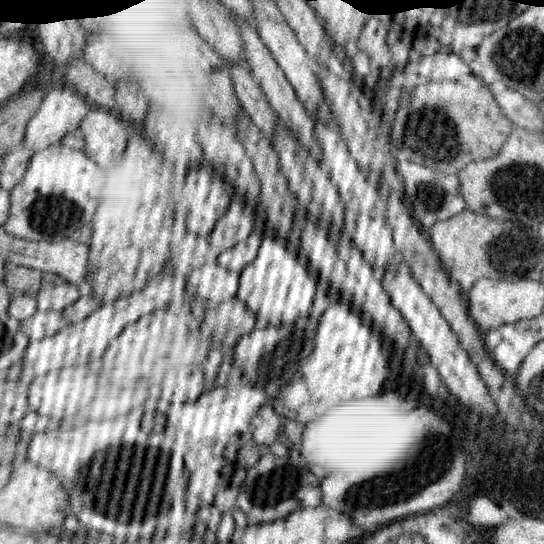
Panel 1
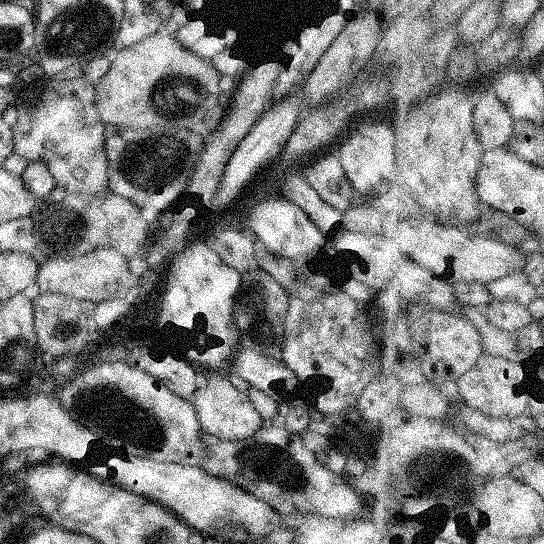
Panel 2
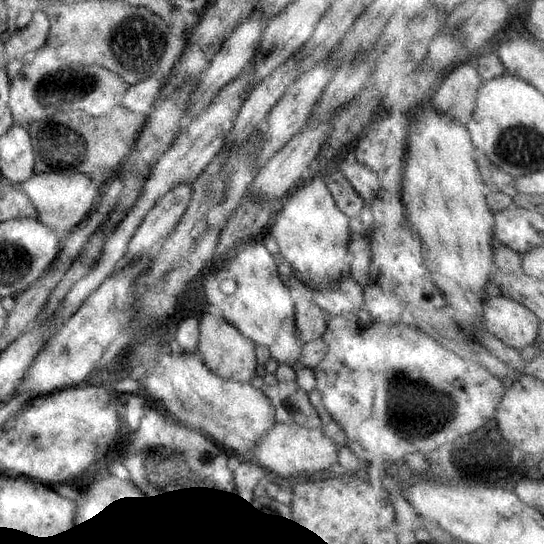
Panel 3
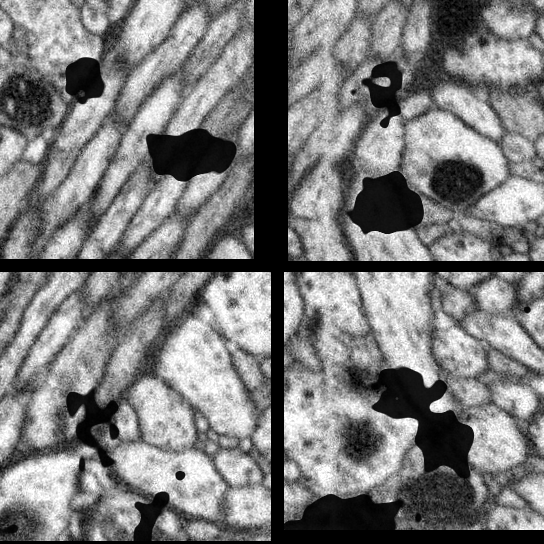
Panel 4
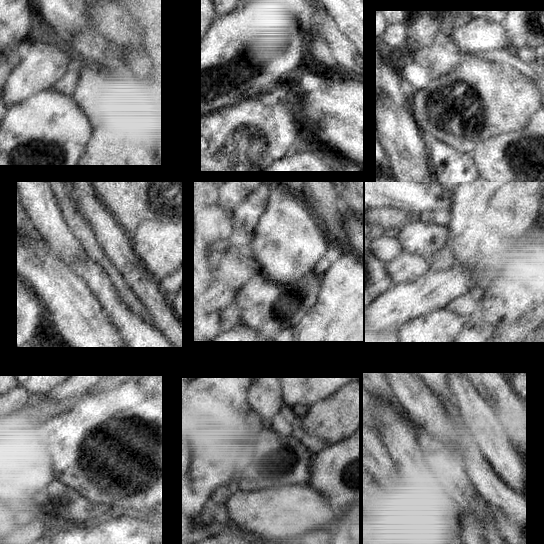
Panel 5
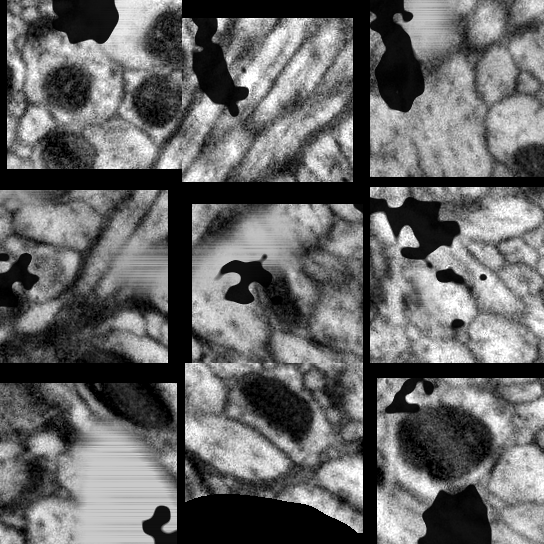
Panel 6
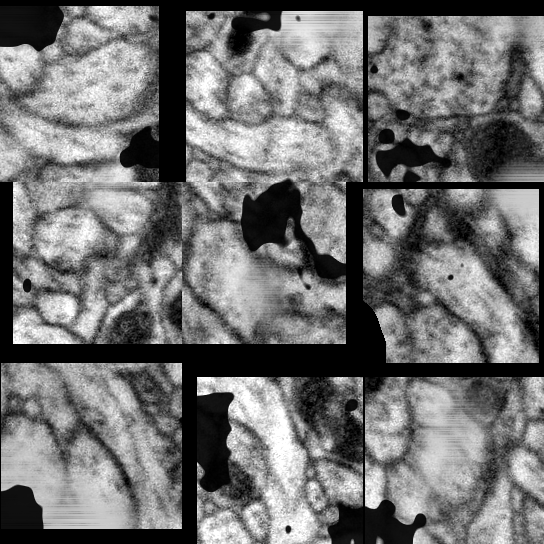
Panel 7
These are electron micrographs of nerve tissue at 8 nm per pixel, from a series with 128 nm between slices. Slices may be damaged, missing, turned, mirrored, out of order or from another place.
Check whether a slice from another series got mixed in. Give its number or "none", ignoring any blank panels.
none

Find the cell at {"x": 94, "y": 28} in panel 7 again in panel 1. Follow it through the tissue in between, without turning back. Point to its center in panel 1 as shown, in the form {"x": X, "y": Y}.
{"x": 104, "y": 137}

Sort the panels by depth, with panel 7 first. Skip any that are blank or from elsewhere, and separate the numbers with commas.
7, 2, 6, 1, 5, 3, 4

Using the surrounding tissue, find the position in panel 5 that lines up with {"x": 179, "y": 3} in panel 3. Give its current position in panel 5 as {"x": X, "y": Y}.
{"x": 420, "y": 67}

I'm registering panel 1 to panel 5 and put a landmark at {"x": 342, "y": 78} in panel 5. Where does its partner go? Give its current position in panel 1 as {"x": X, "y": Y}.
{"x": 495, "y": 498}

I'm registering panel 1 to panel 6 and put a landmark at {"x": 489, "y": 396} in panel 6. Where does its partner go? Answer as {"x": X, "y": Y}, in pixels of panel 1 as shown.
{"x": 84, "y": 430}

